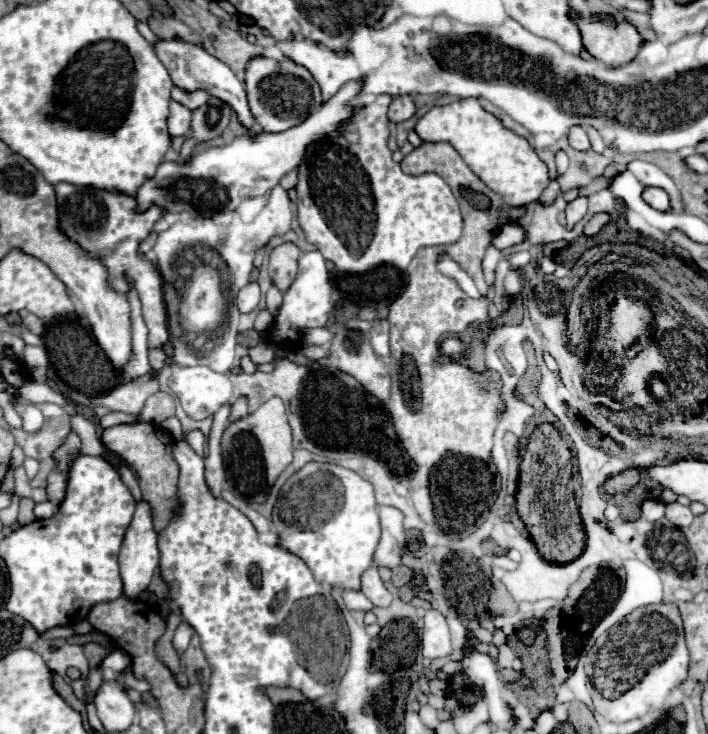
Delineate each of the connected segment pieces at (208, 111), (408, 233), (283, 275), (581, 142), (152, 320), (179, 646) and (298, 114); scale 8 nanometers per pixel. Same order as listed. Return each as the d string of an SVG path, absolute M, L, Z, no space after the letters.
M210 97L206 105L202 105L192 113L192 137L188 137L188 143L184 143L180 157L188 159L196 143L218 137L226 129L230 115L232 115L232 109L228 107L228 103L216 97Z
M378 95L374 103L356 109L352 119L338 127L340 135L310 143L298 167L298 223L306 241L312 243L324 259L332 261L342 273L364 273L374 269L378 263L392 263L398 269L406 269L418 249L452 245L462 233L460 207L448 183L436 173L424 173L418 177L406 175L402 173L400 163L392 161L386 117L390 101L390 95Z
M282 243L278 245L272 255L270 255L270 277L272 283L284 293L292 285L298 269L298 259L300 259L300 249L294 243Z
M572 127L568 131L568 143L576 151L588 151L590 149L590 141L588 141L588 135L586 135L584 127Z
M70 183L56 185L56 199L60 231L64 231L68 239L84 247L88 255L104 263L104 267L108 269L108 287L112 287L112 291L126 295L132 283L132 287L138 291L142 317L148 327L148 349L164 349L164 345L170 341L168 313L162 293L164 281L160 271L144 255L138 253L140 241L144 241L146 235L152 231L152 225L160 217L164 217L164 211L160 207L150 207L150 211L146 213L136 213L136 201L130 195L96 187L76 187Z
M182 621L180 625L178 625L178 629L176 629L176 633L174 633L174 647L176 647L176 651L178 653L184 653L186 651L186 647L188 647L188 643L190 643L190 639L192 639L192 625L190 623L186 623L186 621Z
M256 57L248 63L244 81L246 81L250 111L256 123L268 133L286 131L288 127L302 123L314 107L322 105L318 83L314 81L314 77L306 67L294 63L292 59L276 61L268 57Z

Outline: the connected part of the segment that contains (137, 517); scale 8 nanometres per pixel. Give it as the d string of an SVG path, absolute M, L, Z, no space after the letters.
M140 501L118 555L124 595L130 599L136 599L148 587L154 569L158 567L156 537L150 505Z

